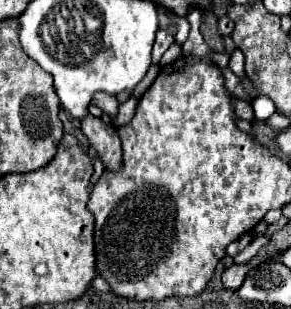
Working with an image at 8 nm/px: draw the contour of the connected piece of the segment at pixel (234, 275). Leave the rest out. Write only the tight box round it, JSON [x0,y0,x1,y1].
[223,256,261,290]

